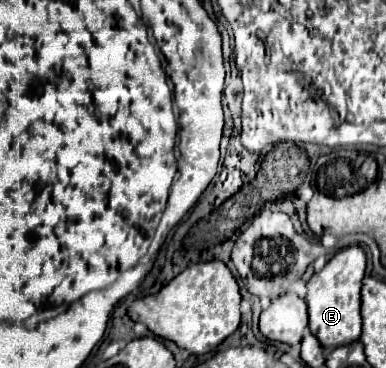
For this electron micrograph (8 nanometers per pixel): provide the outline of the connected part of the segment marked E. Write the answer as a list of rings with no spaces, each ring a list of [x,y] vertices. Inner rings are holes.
[[[349,246],[341,252],[337,252],[321,272],[313,274],[307,288],[307,306],[309,306],[309,328],[311,332],[321,340],[325,348],[337,348],[339,344],[349,344],[351,340],[357,340],[361,336],[361,286],[363,286],[363,276],[365,276],[365,252],[361,246]]]

